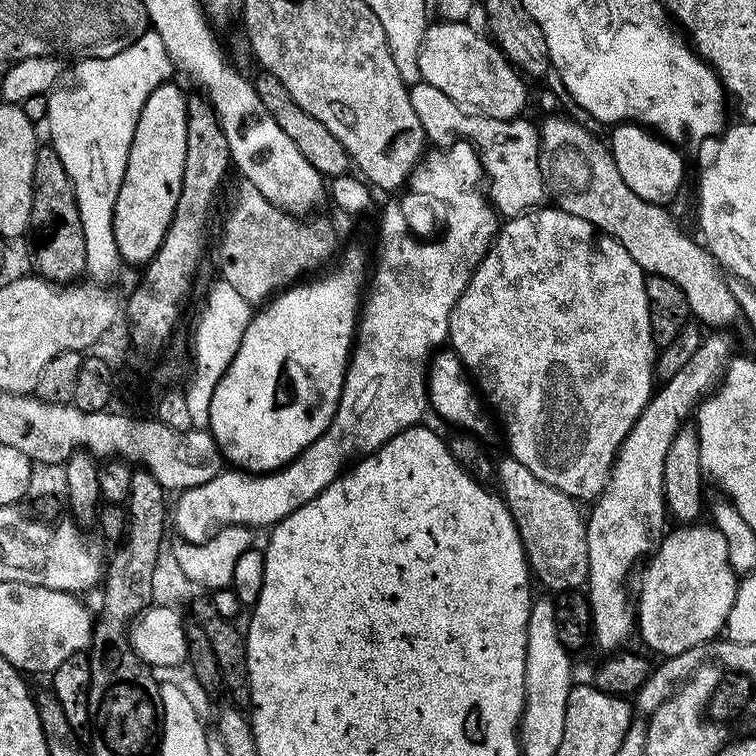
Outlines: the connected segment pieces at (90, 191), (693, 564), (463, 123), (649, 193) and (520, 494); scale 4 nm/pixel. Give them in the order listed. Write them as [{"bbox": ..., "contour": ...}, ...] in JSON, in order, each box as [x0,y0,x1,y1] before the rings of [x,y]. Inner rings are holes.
[{"bbox":[46,30,173,286],"contour":[[[148,30],[135,40],[126,50],[108,59],[80,60],[74,70],[74,86],[57,87],[48,96],[46,127],[50,134],[50,146],[60,157],[71,178],[74,194],[78,198],[78,214],[82,214],[82,234],[86,234],[87,275],[95,283],[104,286],[108,279],[122,266],[118,246],[114,242],[114,206],[118,190],[125,176],[126,162],[130,146],[133,144],[134,130],[137,129],[138,116],[146,98],[160,84],[167,83],[173,75],[172,59],[166,54],[162,38]]]},{"bbox":[638,526,738,658],"contour":[[[676,526],[672,533],[669,531],[661,539],[650,559],[643,565],[644,573],[640,576],[638,636],[640,632],[645,646],[650,651],[657,652],[657,657],[660,658],[677,656],[682,654],[682,650],[690,650],[694,646],[717,639],[725,631],[728,615],[734,606],[738,574],[728,561],[726,538],[715,526],[698,527]]]},{"bbox":[409,82,546,218],"contour":[[[423,82],[409,87],[410,106],[422,122],[422,130],[433,145],[447,146],[457,143],[458,138],[475,148],[486,177],[486,195],[501,217],[511,218],[527,212],[545,199],[546,189],[540,169],[540,134],[537,125],[525,118],[499,120],[483,114],[469,114],[442,90]]]},{"bbox":[610,122,684,206],"contour":[[[625,122],[611,129],[610,151],[622,174],[622,182],[646,202],[665,206],[680,192],[684,184],[684,160],[680,157],[681,149],[677,145],[653,134],[642,124]]]},{"bbox":[498,454,588,594],"contour":[[[510,454],[505,455],[501,464],[499,461],[498,480],[499,476],[504,483],[503,499],[524,543],[524,555],[535,579],[540,579],[552,594],[583,589],[588,582],[588,529],[582,512],[580,516],[581,505],[562,490],[550,486],[550,482],[542,482],[542,478],[530,474]]]}]

